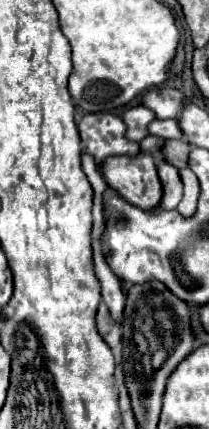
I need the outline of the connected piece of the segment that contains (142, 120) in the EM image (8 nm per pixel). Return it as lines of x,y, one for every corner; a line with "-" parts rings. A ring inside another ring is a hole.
131,106
121,114
123,122
127,124
127,132
125,138
131,138
133,142
139,142
147,136
147,124
155,118
151,110
147,110
145,106

